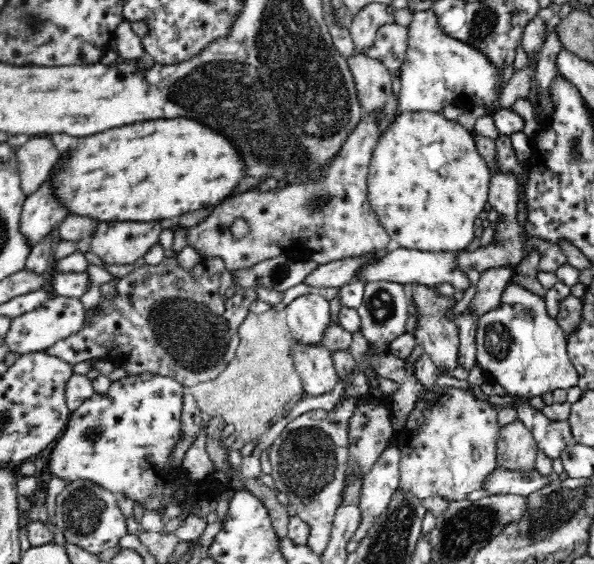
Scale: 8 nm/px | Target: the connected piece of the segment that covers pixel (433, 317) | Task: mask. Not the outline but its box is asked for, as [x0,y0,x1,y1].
[405,283,459,372]

